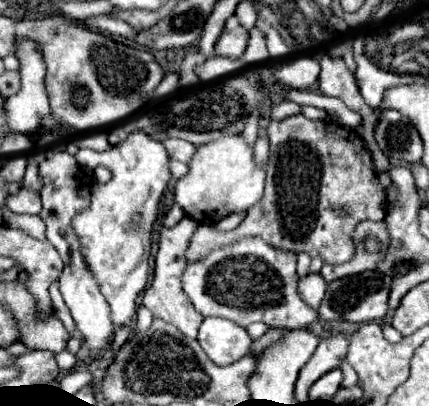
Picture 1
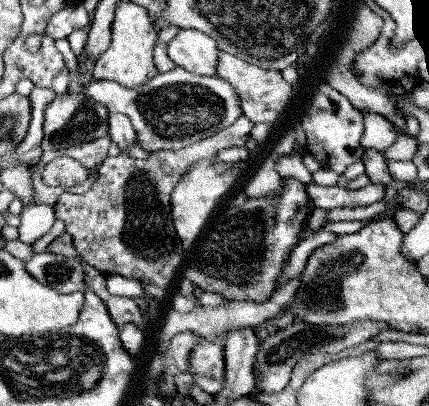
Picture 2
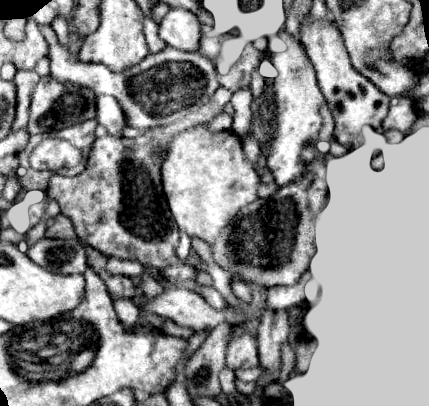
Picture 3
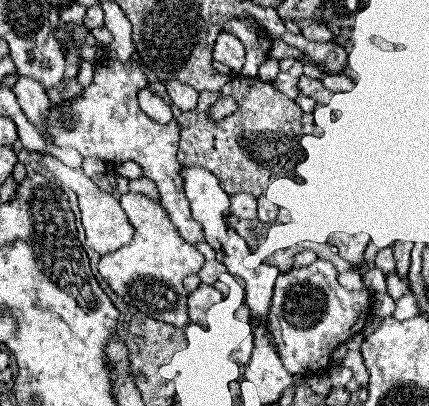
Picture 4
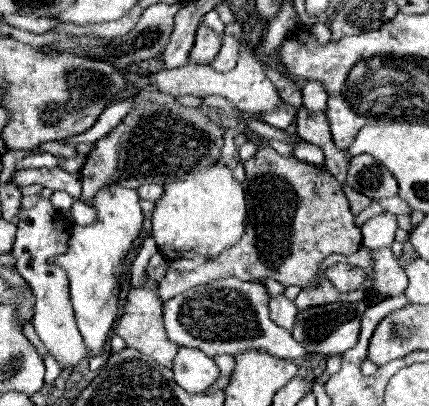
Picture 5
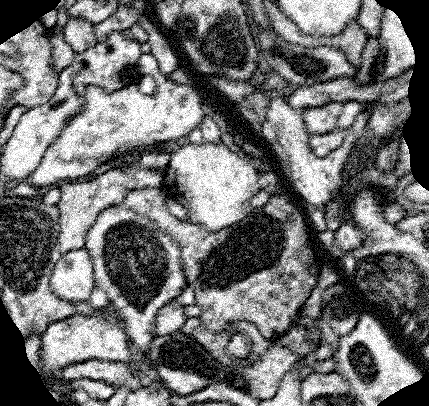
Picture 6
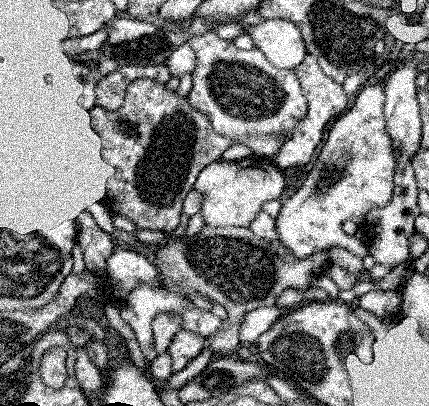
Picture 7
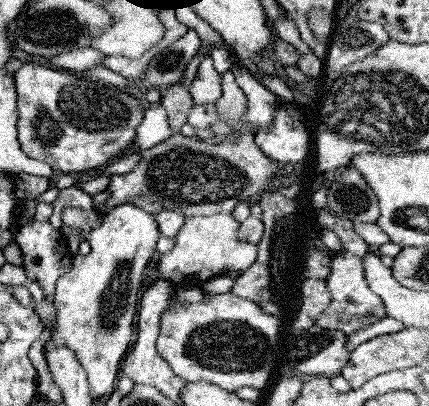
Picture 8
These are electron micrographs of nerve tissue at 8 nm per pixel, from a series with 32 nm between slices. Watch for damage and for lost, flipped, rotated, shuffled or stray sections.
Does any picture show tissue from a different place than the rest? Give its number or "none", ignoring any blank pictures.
4

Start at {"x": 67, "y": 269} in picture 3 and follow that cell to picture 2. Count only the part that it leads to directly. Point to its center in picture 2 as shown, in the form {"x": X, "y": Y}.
{"x": 64, "y": 274}

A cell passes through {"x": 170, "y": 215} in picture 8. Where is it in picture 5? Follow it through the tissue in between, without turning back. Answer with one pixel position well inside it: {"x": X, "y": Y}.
{"x": 152, "y": 193}

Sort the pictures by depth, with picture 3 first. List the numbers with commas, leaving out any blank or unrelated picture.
3, 2, 5, 6, 1, 7, 8

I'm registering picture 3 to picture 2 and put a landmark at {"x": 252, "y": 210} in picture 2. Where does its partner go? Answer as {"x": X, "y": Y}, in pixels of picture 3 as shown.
{"x": 283, "y": 200}

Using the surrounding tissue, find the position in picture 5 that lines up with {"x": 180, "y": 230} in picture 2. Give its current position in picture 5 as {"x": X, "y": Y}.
{"x": 241, "y": 198}

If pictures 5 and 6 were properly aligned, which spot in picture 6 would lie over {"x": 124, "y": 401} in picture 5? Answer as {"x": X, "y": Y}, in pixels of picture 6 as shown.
{"x": 7, "y": 234}

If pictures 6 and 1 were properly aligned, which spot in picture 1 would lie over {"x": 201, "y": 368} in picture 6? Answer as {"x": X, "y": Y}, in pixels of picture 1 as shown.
{"x": 369, "y": 286}

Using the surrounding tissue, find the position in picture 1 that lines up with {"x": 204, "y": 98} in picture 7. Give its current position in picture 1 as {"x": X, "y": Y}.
{"x": 280, "y": 263}

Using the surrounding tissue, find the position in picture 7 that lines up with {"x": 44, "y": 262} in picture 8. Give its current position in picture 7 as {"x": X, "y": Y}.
{"x": 392, "y": 227}

